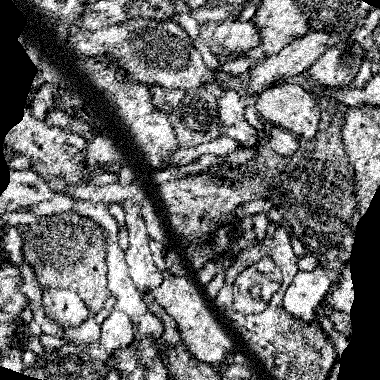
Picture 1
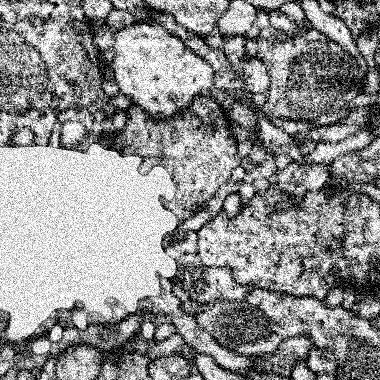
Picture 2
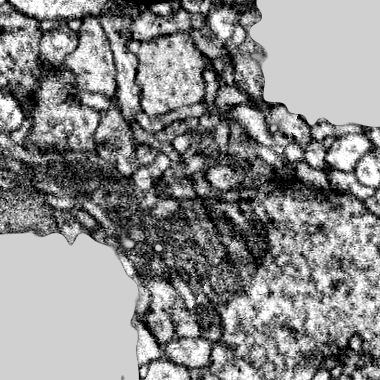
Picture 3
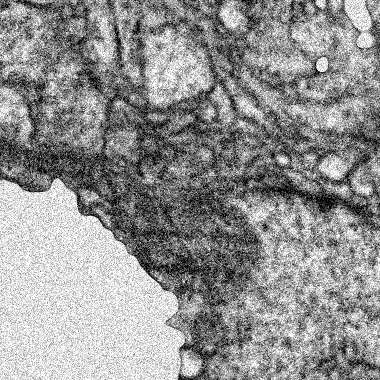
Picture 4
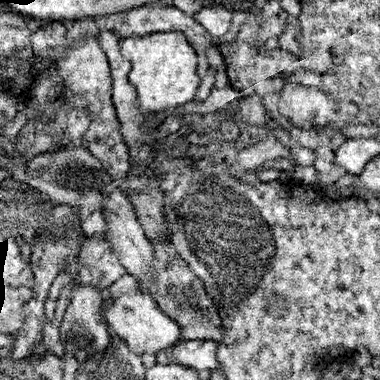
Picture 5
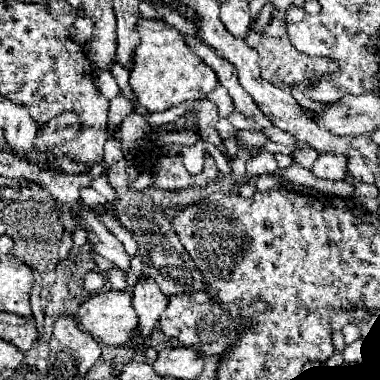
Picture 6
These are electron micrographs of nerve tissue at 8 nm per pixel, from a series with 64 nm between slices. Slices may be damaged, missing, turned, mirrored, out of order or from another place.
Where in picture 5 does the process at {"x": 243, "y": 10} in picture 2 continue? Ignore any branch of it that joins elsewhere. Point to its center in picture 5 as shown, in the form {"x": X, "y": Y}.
{"x": 217, "y": 21}

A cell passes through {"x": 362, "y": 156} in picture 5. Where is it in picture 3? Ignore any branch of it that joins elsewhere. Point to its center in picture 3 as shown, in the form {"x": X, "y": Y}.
{"x": 347, "y": 150}

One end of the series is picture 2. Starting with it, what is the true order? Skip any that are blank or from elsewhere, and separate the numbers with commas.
2, 1, 6, 4, 3, 5

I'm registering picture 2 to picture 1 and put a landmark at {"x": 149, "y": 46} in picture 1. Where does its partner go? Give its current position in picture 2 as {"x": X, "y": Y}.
{"x": 252, "y": 324}

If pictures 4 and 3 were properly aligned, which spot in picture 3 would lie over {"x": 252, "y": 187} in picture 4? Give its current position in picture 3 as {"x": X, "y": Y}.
{"x": 246, "y": 197}

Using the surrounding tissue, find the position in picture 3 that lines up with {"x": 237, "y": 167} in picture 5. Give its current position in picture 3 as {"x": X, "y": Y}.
{"x": 218, "y": 185}

